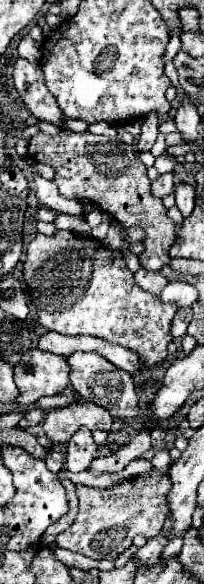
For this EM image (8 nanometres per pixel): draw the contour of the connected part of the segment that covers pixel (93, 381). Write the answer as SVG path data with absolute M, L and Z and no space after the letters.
M73 353L71 357L67 357L67 361L71 365L71 385L83 401L109 409L115 419L129 421L139 417L139 393L129 373L117 369L111 361L105 361L105 357L97 353Z

